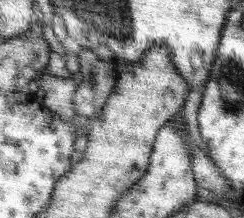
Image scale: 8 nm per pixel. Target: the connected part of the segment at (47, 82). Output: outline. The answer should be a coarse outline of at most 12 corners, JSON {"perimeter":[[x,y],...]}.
{"perimeter":[[48,71],[35,78],[46,105],[61,118],[74,118],[72,78]]}

